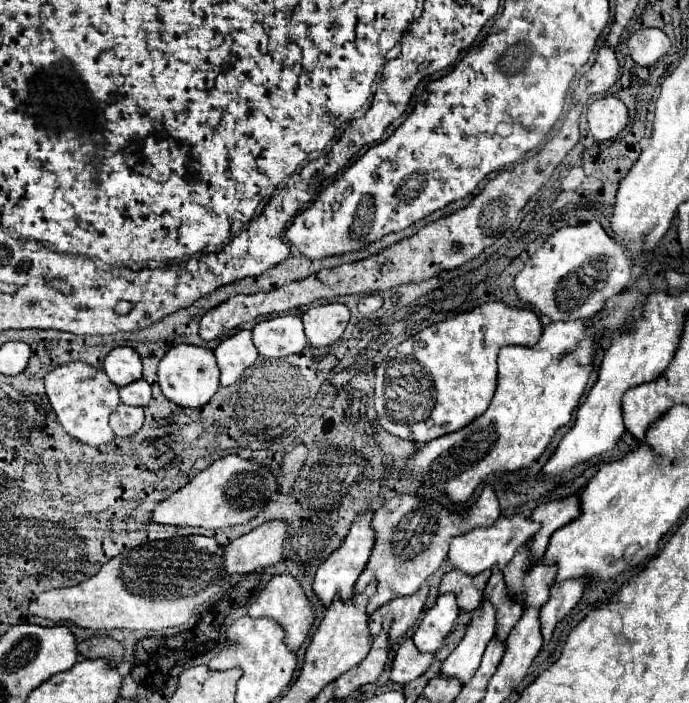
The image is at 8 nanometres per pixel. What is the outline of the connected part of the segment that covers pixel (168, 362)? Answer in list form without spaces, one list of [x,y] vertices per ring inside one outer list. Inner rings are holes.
[[[175,344],[169,348],[169,352],[159,362],[157,370],[157,382],[161,386],[161,392],[179,406],[199,408],[205,406],[211,396],[219,388],[219,366],[215,362],[215,354],[209,348],[191,346],[191,344]]]

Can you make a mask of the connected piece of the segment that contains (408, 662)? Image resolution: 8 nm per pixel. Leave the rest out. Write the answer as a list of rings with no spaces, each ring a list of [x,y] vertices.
[[[403,640],[393,658],[391,680],[397,684],[407,684],[419,678],[431,666],[431,662],[433,662],[433,654],[419,652],[413,640]]]

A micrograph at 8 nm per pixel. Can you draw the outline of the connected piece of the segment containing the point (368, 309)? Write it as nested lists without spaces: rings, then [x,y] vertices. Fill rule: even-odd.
[[[369,294],[359,300],[359,312],[361,314],[373,314],[383,306],[383,298],[379,294]]]

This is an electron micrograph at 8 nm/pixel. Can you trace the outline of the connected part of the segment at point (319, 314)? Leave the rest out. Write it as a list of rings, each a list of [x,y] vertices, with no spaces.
[[[325,304],[303,312],[305,336],[311,346],[329,346],[341,338],[349,322],[349,310],[345,304]]]

